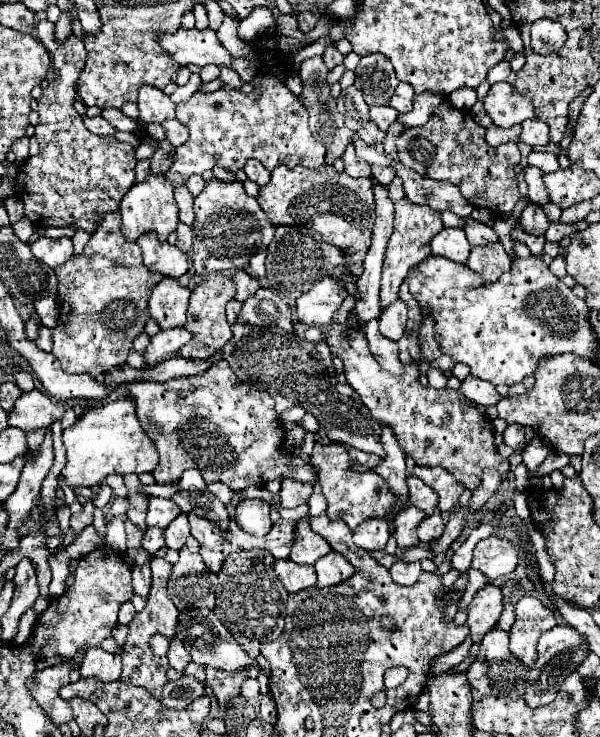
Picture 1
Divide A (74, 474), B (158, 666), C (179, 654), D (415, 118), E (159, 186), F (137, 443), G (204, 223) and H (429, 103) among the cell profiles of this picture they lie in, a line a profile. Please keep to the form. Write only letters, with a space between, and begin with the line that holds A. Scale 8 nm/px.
A F
B
C
D H
E
G

